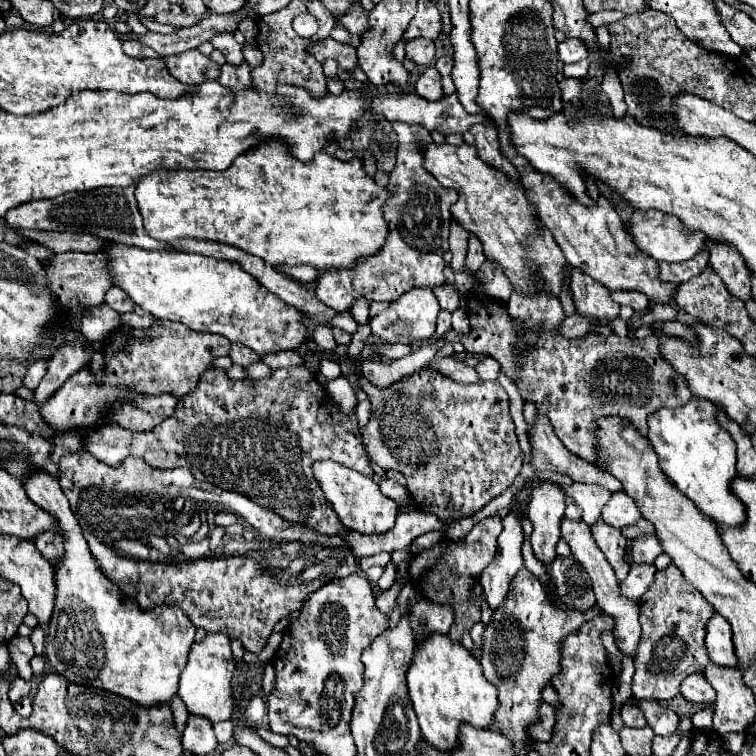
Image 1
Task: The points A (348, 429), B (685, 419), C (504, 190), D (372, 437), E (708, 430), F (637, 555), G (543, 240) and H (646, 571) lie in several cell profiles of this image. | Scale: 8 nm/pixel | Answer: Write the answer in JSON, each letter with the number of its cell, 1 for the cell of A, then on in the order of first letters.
{"A":1,"B":2,"C":3,"D":4,"E":2,"F":5,"G":3,"H":6}

